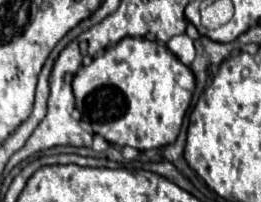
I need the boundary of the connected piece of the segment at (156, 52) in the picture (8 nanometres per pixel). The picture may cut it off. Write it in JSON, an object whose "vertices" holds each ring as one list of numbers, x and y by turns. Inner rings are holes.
{"vertices":[[123,38,101,56,95,56,91,64,81,66,73,78,73,92,77,100,77,110,81,112,81,120,89,122,91,130,95,134,101,134,109,144,131,146,141,152,163,148,177,140,185,112,191,104,193,90,195,76,191,78,189,66,175,58,165,44,147,38]]}

